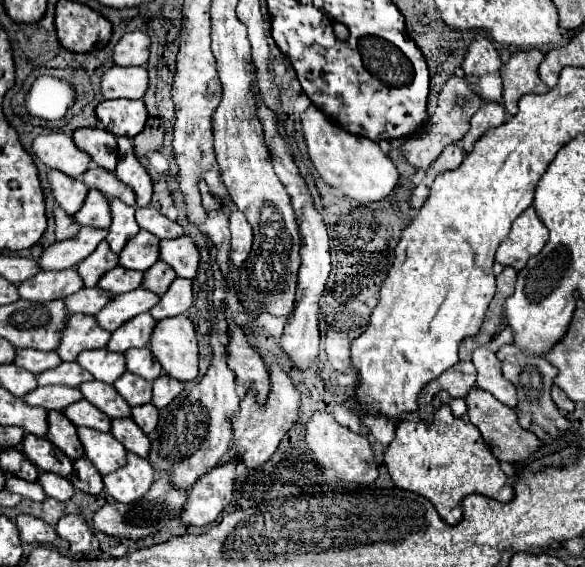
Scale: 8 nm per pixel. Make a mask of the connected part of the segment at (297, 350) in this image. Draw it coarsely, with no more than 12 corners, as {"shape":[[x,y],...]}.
{"shape":[[257,95],[275,173],[301,235],[295,307],[281,347],[307,369],[319,353],[329,237],[279,121]]}

